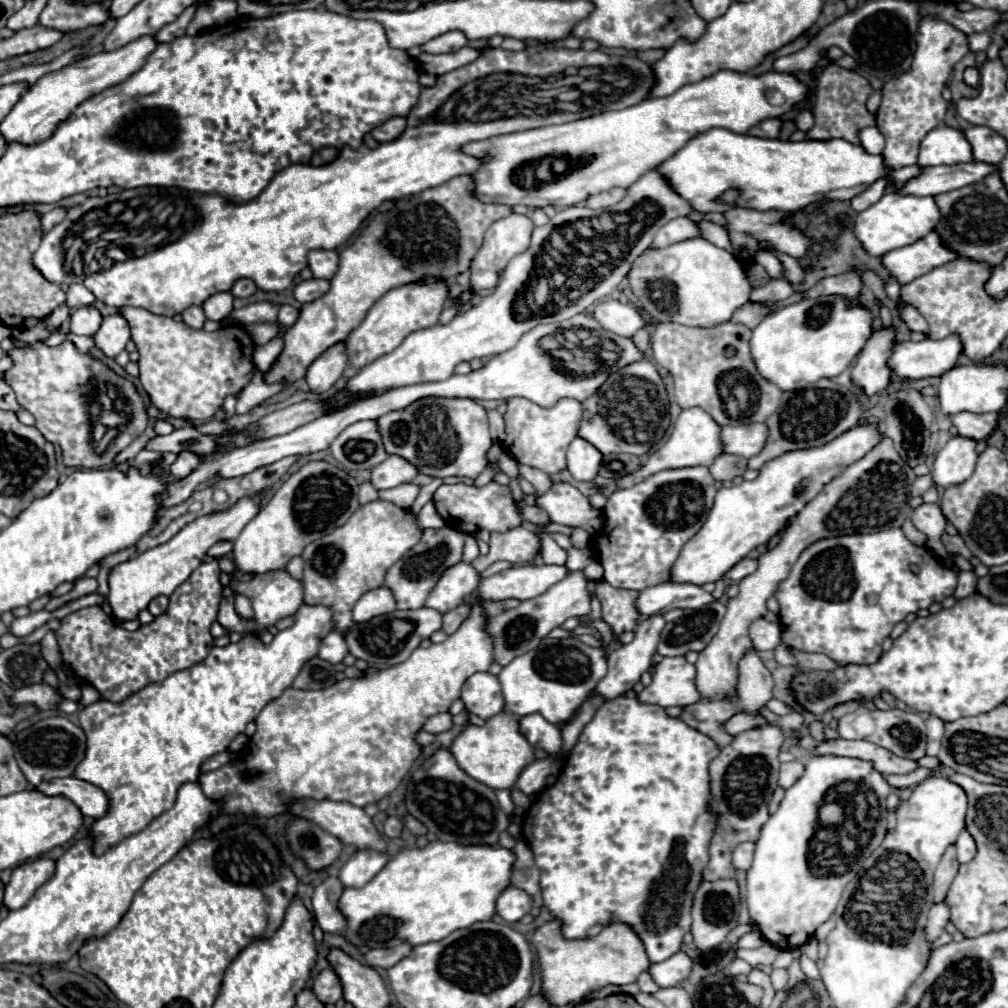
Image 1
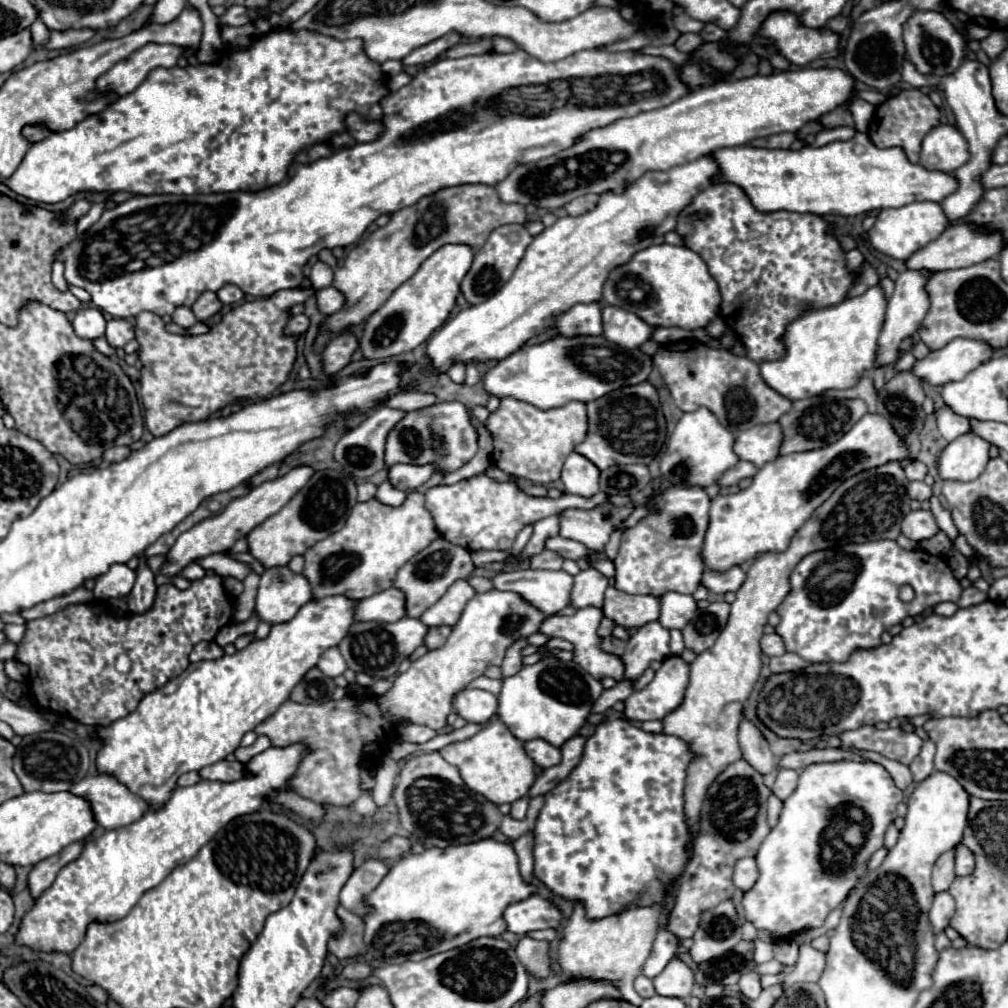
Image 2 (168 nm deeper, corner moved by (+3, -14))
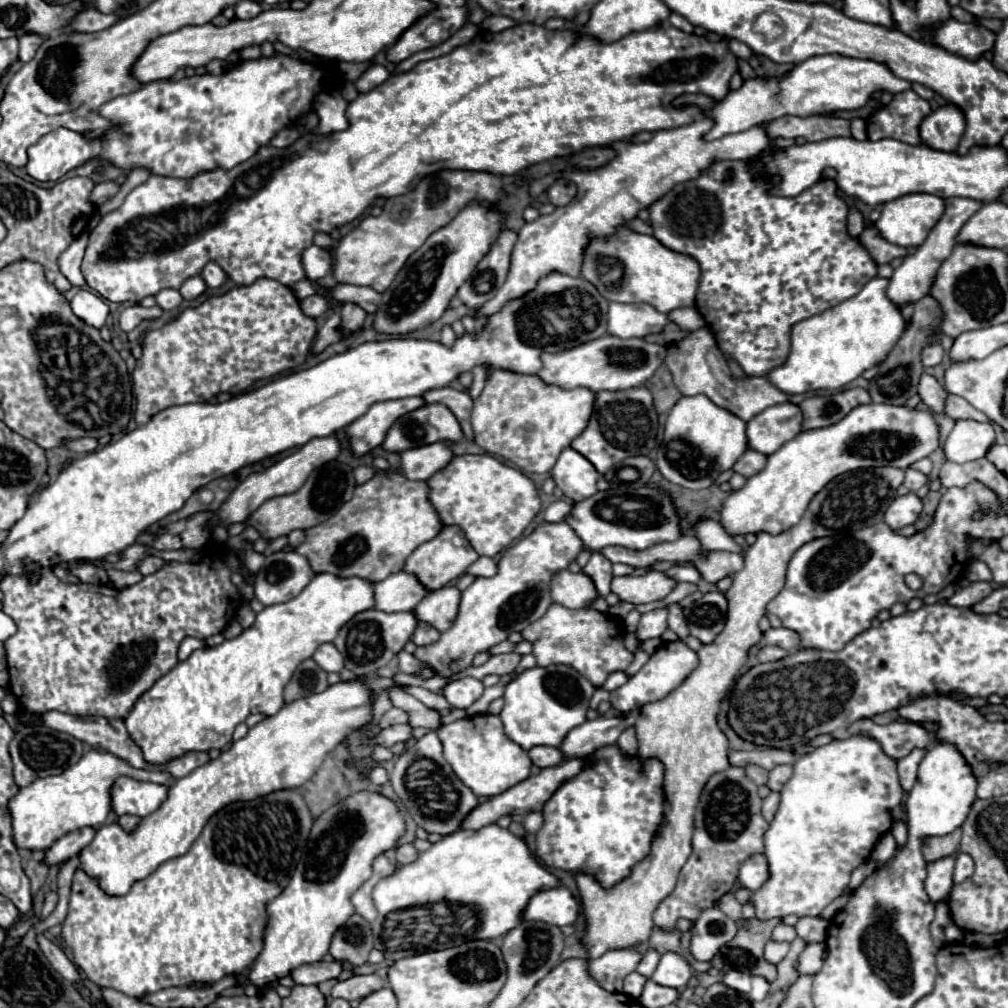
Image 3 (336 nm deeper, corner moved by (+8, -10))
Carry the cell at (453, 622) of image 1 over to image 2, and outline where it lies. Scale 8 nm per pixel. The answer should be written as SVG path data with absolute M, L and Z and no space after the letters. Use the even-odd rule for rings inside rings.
M437 626L437 628L429 628L427 636L425 636L425 646L429 650L433 648L441 648L445 644L445 640L451 634L451 626Z

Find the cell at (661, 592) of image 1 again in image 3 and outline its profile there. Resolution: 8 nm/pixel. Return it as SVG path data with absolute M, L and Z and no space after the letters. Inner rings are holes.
M670 604L668 606L668 628L672 632L676 632L680 640L684 640L684 638L690 636L690 630L688 630L684 614L682 614L682 608L678 604Z

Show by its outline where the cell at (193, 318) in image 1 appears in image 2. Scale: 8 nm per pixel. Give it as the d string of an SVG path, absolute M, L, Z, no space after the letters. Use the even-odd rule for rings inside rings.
M181 306L181 308L177 308L177 310L173 312L173 322L179 324L179 326L183 326L183 328L191 328L193 324L197 324L197 318L195 318L195 314L191 312L191 308Z

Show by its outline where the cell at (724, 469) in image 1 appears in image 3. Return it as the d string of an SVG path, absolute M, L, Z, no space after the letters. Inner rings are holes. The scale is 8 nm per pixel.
M746 450L742 454L742 458L734 464L734 472L742 474L744 478L750 478L752 474L758 474L762 468L764 468L764 462L766 462L766 454L760 454L756 450Z

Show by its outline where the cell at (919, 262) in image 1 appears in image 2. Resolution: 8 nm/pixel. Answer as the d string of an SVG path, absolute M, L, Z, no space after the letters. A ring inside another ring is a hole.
M951 224L947 230L933 242L929 242L925 248L917 250L909 260L905 260L907 270L927 270L927 272L937 272L937 270L957 270L965 266L973 266L977 262L983 262L985 258L995 258L1003 250L1003 240L1001 234L987 234L985 230L979 230L971 224Z

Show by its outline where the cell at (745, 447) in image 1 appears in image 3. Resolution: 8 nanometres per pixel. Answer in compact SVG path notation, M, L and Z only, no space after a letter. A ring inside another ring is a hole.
M784 402L784 406L770 406L748 422L746 434L752 450L766 456L774 454L784 442L800 434L800 406Z

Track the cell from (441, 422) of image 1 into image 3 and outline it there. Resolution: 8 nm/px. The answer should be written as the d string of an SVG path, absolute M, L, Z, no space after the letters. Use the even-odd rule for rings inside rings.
M426 404L398 418L386 434L386 452L404 452L432 442L458 442L462 438L456 416L444 404Z

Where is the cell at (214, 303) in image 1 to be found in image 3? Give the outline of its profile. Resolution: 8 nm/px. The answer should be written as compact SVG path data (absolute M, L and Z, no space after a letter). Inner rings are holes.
M192 276L192 278L188 278L188 280L180 286L180 294L182 294L186 300L198 298L204 290L206 290L206 284L204 284L204 280L202 280L200 276Z

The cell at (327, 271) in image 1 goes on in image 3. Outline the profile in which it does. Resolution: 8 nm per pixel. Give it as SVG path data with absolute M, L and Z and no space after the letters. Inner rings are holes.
M312 244L302 254L302 266L304 266L304 272L306 272L308 280L318 280L318 278L322 278L330 272L332 256L330 256L328 250Z

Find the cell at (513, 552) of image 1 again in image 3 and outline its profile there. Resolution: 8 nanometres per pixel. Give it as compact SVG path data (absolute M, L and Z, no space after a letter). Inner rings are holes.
M556 500L552 502L546 510L544 510L544 520L548 522L562 522L570 512L572 512L572 502L564 502L564 500Z

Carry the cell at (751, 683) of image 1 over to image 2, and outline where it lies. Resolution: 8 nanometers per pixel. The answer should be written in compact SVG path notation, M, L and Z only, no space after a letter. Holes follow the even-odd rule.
M741 718L739 724L739 744L743 748L743 758L757 768L761 774L769 774L775 770L775 758L769 750L767 738L761 734L761 730L749 720Z

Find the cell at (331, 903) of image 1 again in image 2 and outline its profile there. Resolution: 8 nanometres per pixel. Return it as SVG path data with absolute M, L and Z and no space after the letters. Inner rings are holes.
M343 906L337 908L337 916L343 922L343 930L329 938L329 952L339 960L353 958L363 952L363 920Z

